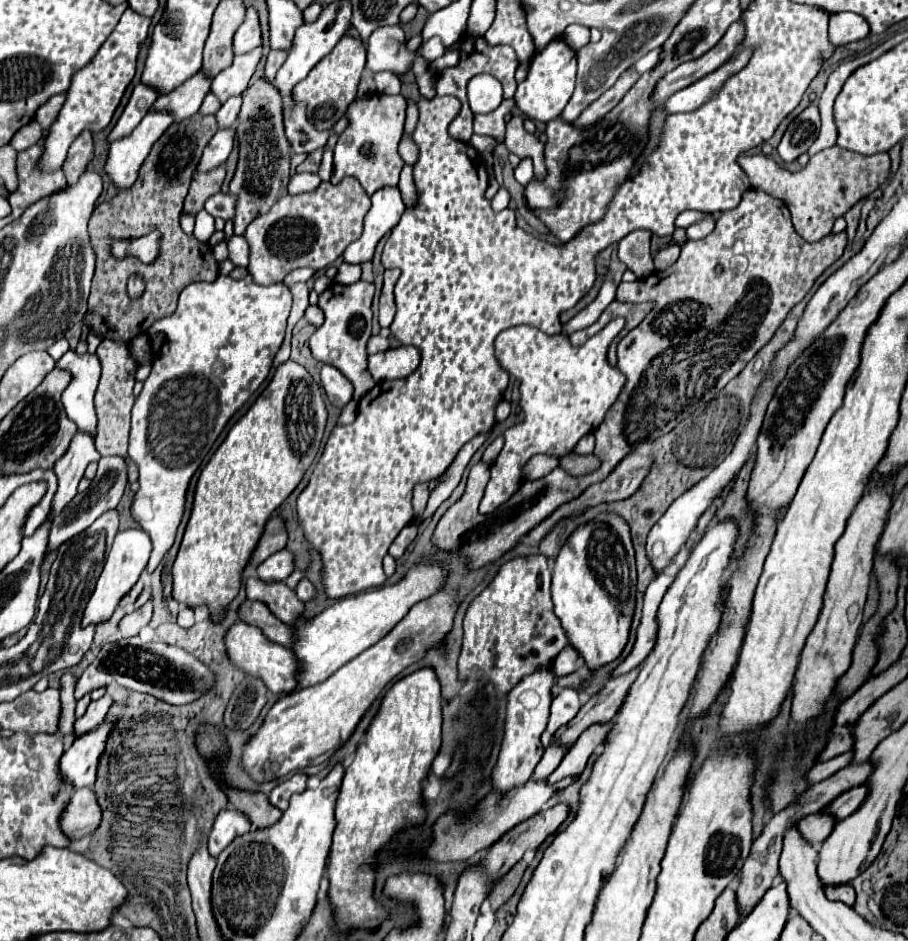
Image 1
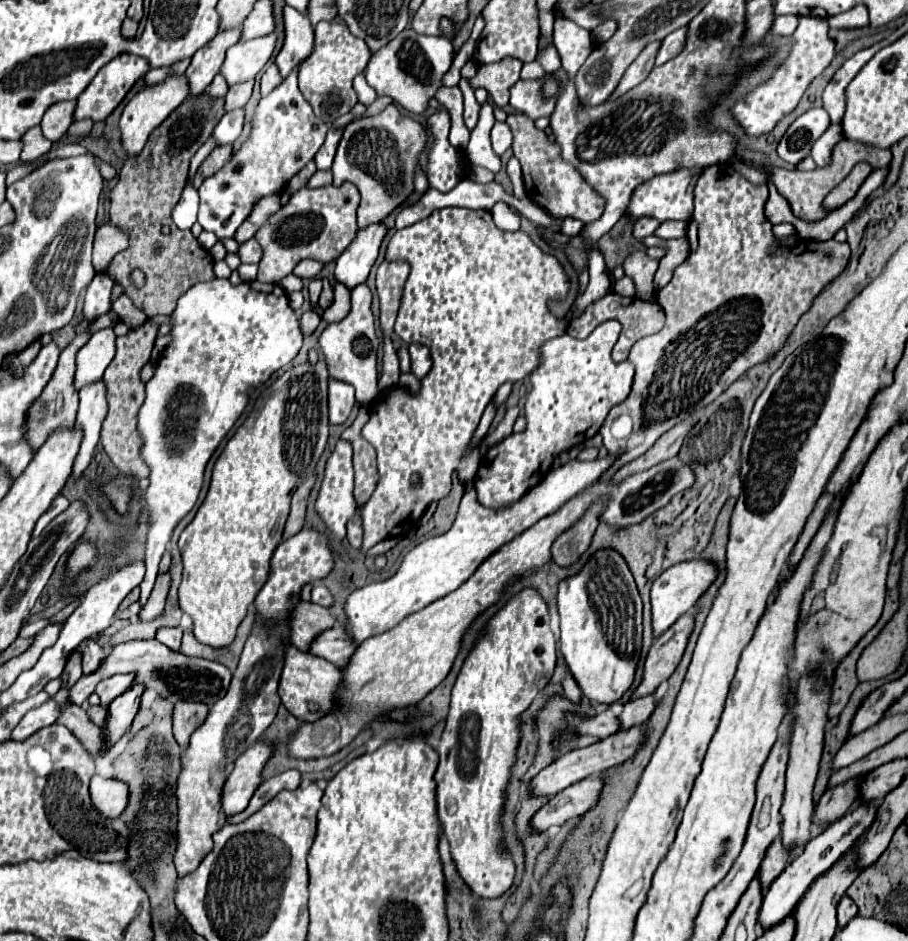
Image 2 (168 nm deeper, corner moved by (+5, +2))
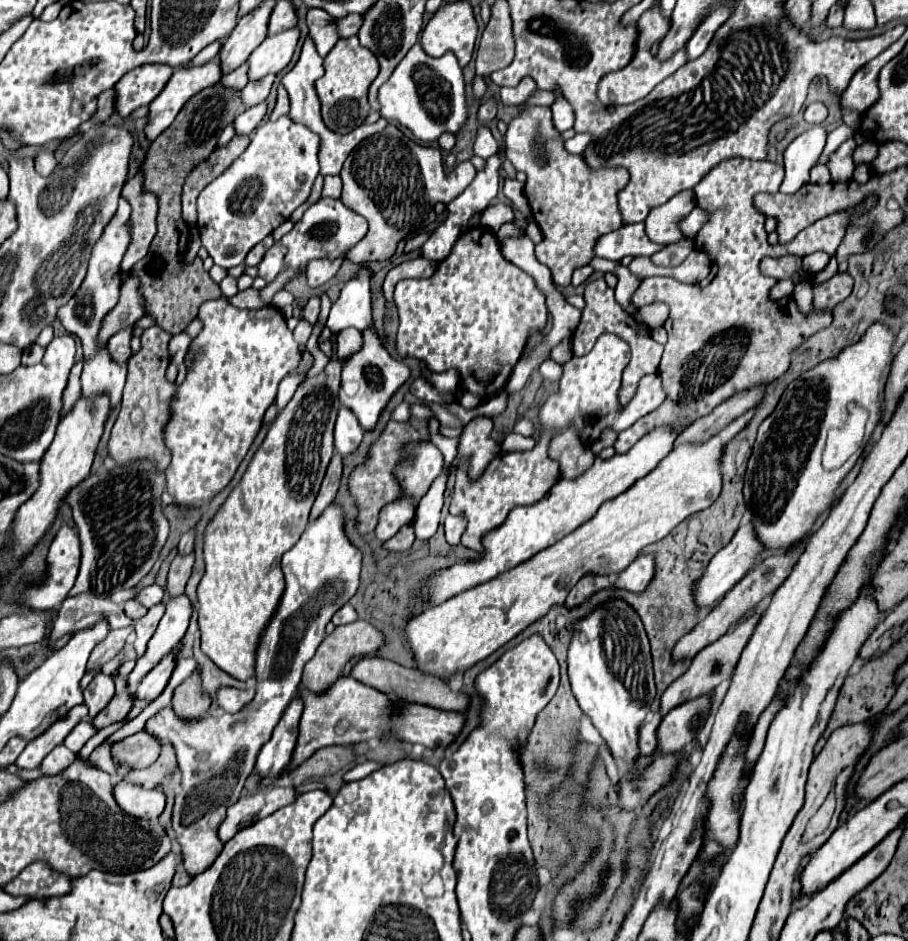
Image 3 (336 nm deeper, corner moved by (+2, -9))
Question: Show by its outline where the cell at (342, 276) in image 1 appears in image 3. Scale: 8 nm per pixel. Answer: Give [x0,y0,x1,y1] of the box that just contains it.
[337,329,361,359]

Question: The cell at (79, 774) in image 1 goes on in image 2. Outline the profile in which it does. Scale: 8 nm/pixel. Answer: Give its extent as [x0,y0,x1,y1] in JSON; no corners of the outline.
[106,686,144,744]

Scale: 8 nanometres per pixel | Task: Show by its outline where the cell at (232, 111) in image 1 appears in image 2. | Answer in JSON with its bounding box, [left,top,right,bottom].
[226,80,254,112]

